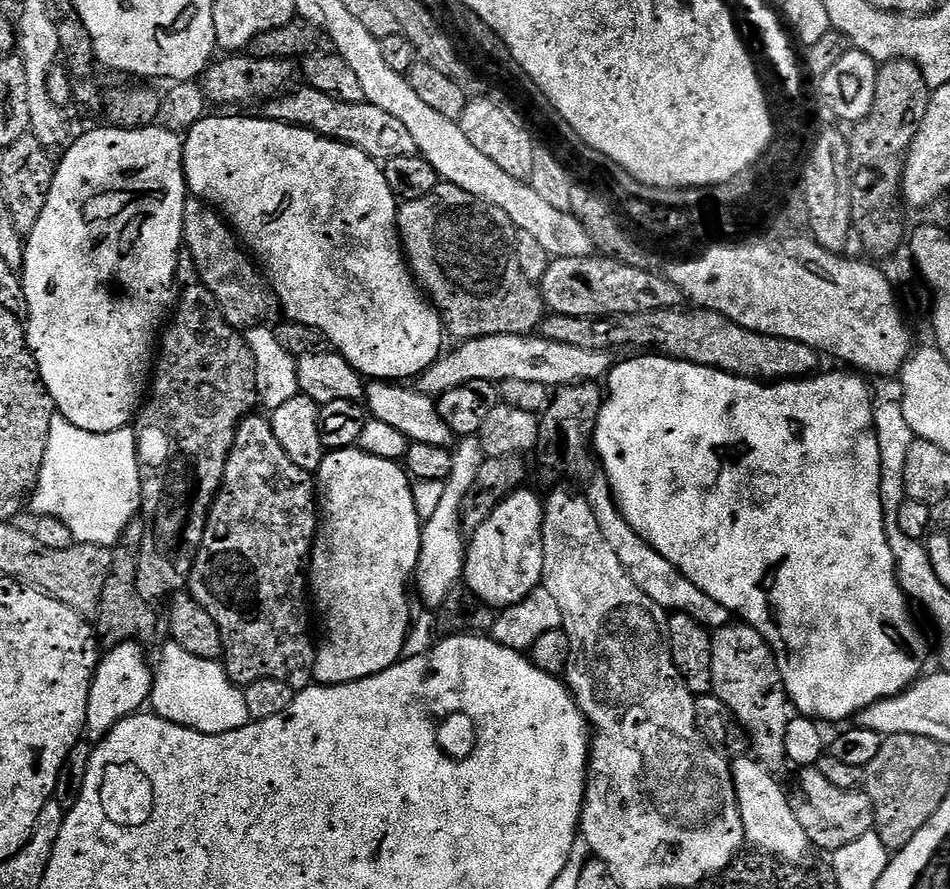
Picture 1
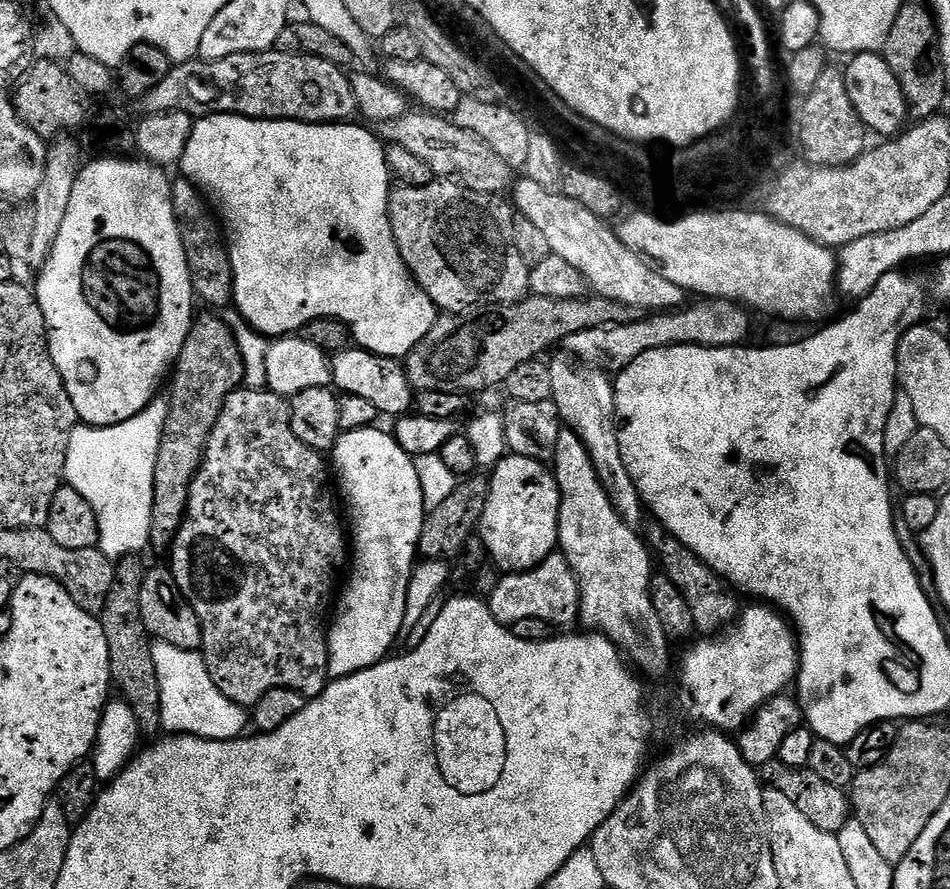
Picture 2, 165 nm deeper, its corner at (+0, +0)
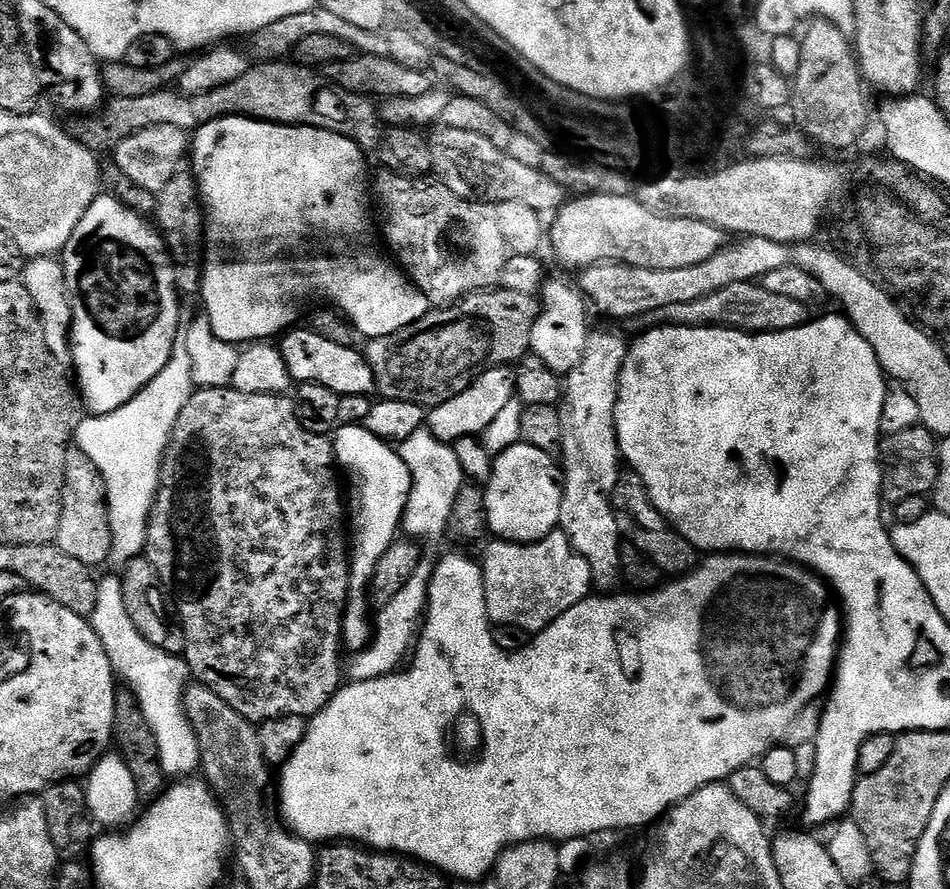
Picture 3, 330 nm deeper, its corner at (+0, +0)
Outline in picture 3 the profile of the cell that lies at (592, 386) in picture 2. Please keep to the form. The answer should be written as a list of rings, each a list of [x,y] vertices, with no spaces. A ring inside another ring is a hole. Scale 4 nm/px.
[[[545,279],[538,292],[538,311],[531,330],[531,353],[542,358],[546,366],[561,376],[569,374],[574,366],[578,366],[582,354],[588,349],[588,312],[590,305],[575,283]]]

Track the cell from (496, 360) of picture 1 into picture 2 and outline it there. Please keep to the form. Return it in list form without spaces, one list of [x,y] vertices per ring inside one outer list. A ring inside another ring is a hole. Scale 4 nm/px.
[[[711,298],[701,299],[700,304],[689,303],[683,310],[673,310],[649,315],[647,318],[629,324],[612,324],[609,328],[595,328],[594,330],[582,330],[582,334],[574,334],[568,337],[566,347],[577,361],[585,365],[607,366],[612,364],[613,373],[619,374],[634,358],[642,358],[655,348],[669,348],[670,346],[702,346],[703,348],[734,348],[745,343],[744,340],[752,332],[753,313],[745,308],[743,304],[736,304],[733,300],[714,300]]]

